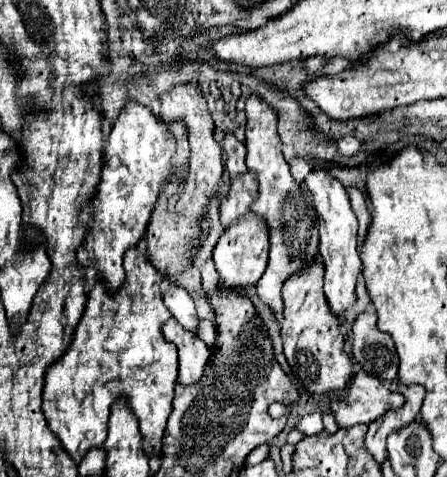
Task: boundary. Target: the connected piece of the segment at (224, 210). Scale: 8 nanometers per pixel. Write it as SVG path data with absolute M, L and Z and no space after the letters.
M245 172L245 174L233 178L229 192L225 196L219 196L221 224L227 228L241 214L247 214L255 196L257 196L257 180L255 180L253 172Z

